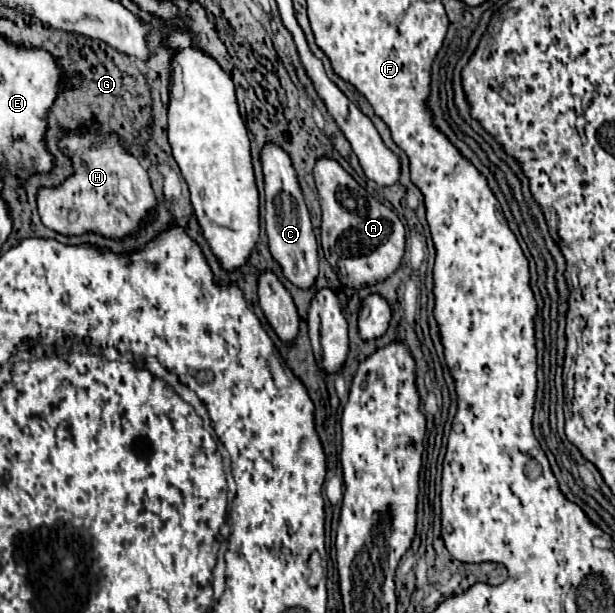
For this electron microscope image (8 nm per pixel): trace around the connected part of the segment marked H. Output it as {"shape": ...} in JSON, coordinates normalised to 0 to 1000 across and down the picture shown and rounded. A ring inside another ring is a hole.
{"shape":[[[151,202],[112,219],[96,238],[119,258],[122,284],[89,310],[63,310],[63,352],[76,372],[99,385],[161,382],[177,392],[203,392],[207,385],[223,382],[236,359],[249,356],[255,323],[242,300],[239,277],[229,271],[226,258],[203,245],[187,219],[167,222],[161,219],[158,202]]]}

